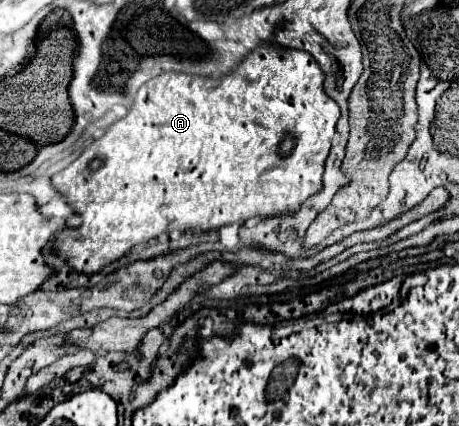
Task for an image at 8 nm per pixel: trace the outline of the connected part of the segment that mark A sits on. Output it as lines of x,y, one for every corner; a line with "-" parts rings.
259,44
253,52
249,52
241,60
241,64
235,70
231,70
229,74
225,74
221,78
191,76
191,74
181,74
181,72
165,72
165,74
151,78
149,82
145,82
139,88
129,114
123,120
115,122
103,136
93,140
73,164
69,164
65,170
61,170
53,176
55,188
67,196
67,202
81,218
81,224
77,226
81,238
75,238
69,232
65,232
63,238
55,244
57,254
67,258
67,262
77,272
93,274
93,272
99,272
109,262
121,258
135,244
147,244
151,238
157,238
163,232
165,234
169,234
173,230
185,232
185,230
193,230
195,226
199,226
201,230
211,230
211,228
221,228
225,224
233,224
239,220
249,220
257,214
275,216
275,214
285,214
285,212
297,210
309,196
313,196
321,190
323,164
329,156
331,138
333,138
335,126
341,118
339,106
325,94
323,82
325,82
325,76
309,52
295,50
295,48
281,48
277,44

